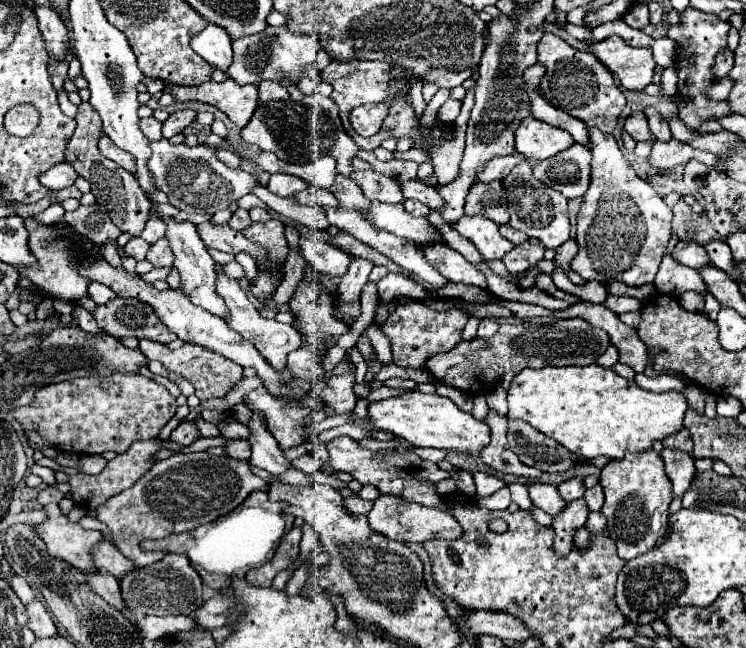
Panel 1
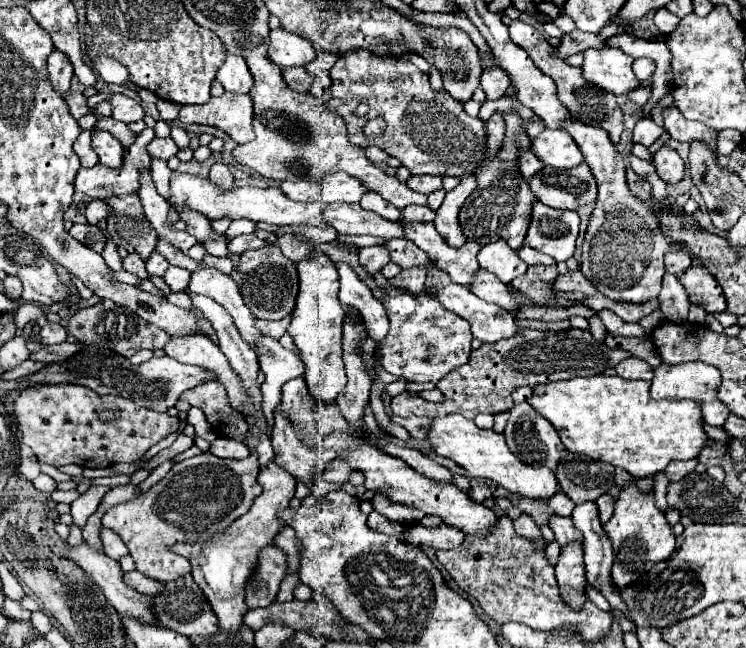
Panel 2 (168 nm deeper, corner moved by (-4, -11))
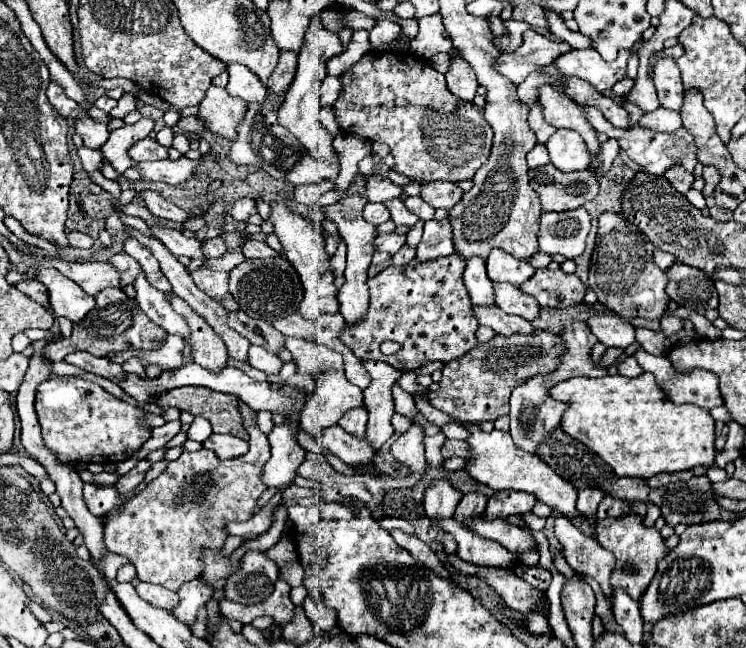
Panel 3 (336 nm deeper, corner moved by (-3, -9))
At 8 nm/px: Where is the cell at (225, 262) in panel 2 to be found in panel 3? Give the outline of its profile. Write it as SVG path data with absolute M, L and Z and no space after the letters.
M217 236L208 239L205 243L205 249L202 249L202 251L207 258L221 257L227 251L223 237Z

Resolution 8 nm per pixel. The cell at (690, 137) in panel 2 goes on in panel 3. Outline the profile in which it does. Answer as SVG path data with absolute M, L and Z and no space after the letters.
M659 59L655 65L655 87L663 107L681 109L683 105L683 83L675 59Z

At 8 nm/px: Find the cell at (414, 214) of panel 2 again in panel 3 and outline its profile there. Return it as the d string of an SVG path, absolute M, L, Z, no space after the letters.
M407 197L405 199L405 205L411 213L415 213L419 219L427 221L427 219L433 219L433 213L435 209L431 209L431 205L427 205L421 197Z

